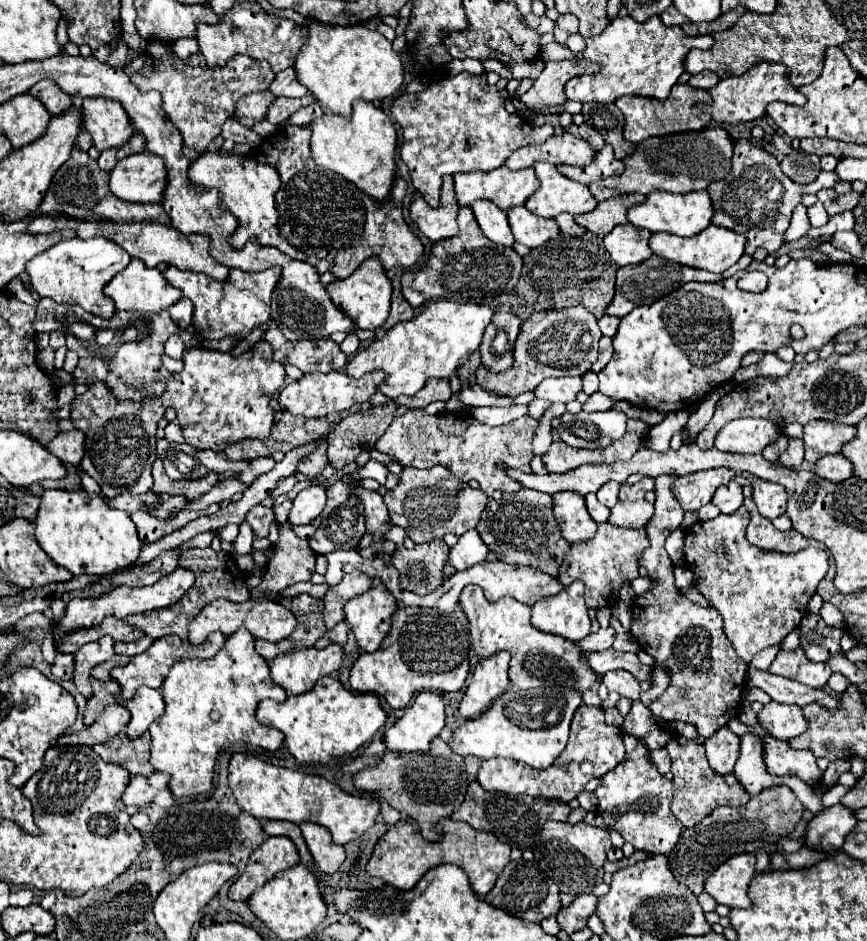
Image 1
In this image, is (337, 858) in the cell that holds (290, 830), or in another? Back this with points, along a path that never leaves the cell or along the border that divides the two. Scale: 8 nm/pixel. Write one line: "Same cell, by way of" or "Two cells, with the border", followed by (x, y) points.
Two cells, with the border (299, 825), (307, 849), (310, 851), (311, 861), (314, 863), (314, 869)

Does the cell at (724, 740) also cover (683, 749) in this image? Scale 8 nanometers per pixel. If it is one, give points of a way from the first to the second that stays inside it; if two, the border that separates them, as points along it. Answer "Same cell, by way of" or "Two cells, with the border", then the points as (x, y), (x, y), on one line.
Two cells, with the border (703, 744), (705, 746), (705, 753), (710, 768), (716, 774), (719, 774), (720, 776), (725, 776), (726, 774), (733, 773)

